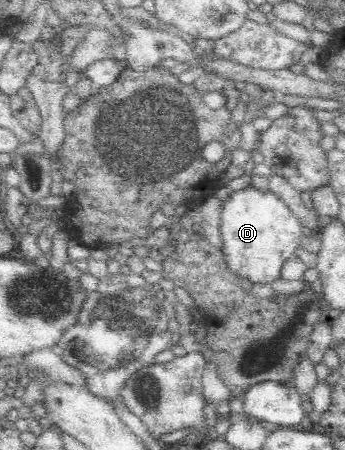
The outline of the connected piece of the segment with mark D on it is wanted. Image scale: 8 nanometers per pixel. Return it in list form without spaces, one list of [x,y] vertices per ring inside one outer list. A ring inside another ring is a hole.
[[[253,187],[230,195],[223,203],[219,226],[223,263],[238,279],[246,277],[251,283],[272,283],[280,278],[282,266],[300,247],[303,236],[301,223],[280,198],[270,190],[262,192]]]

